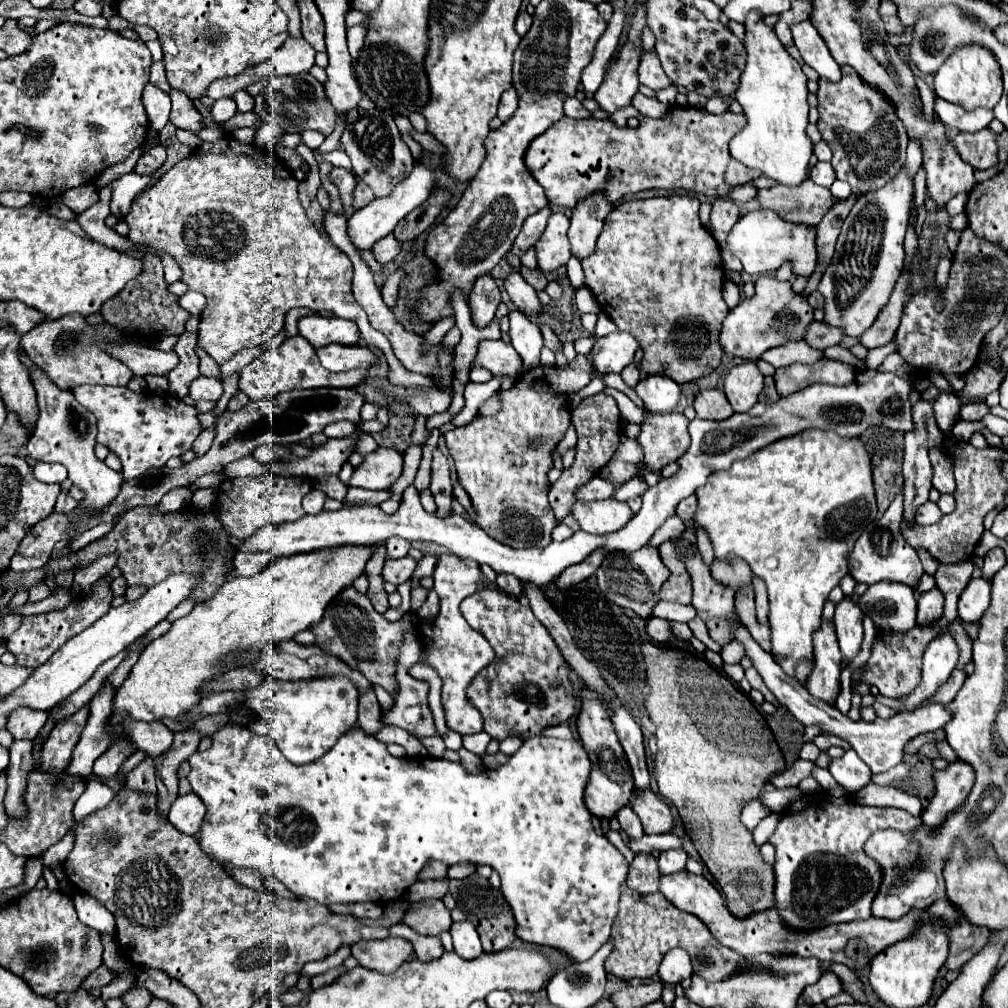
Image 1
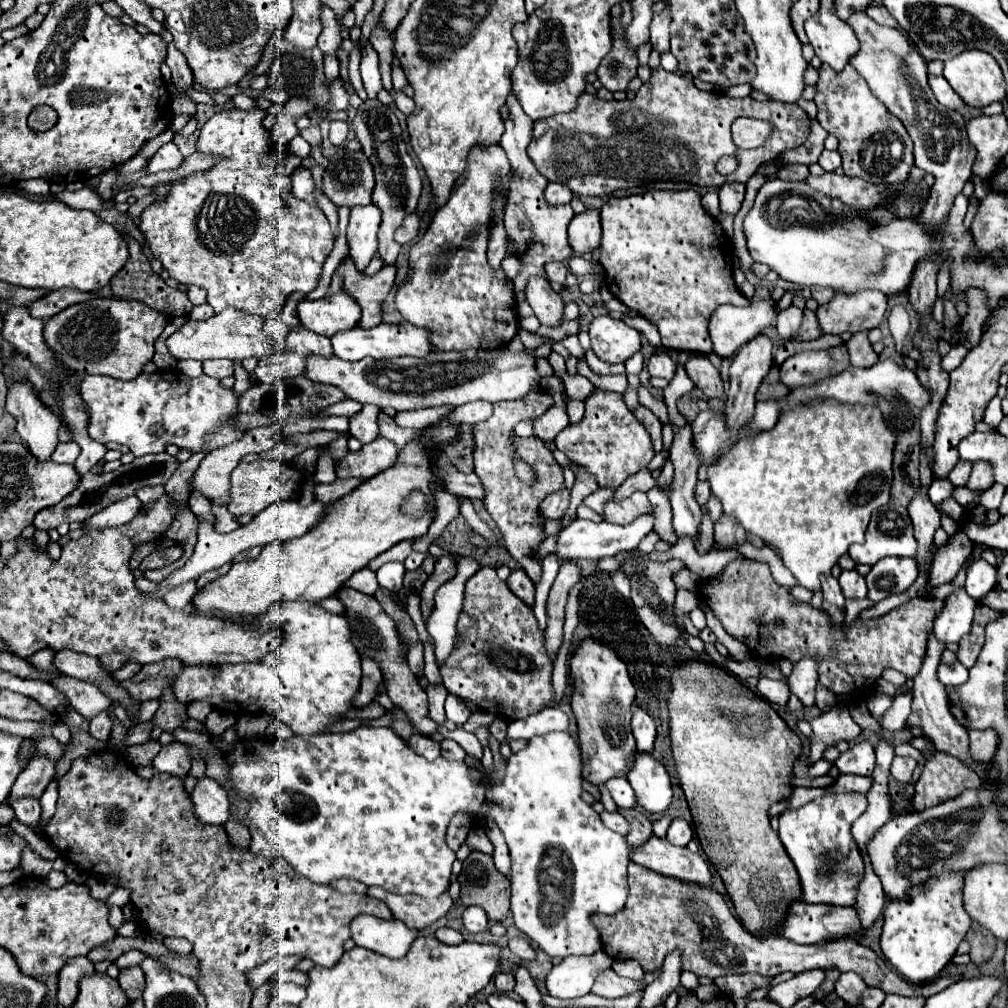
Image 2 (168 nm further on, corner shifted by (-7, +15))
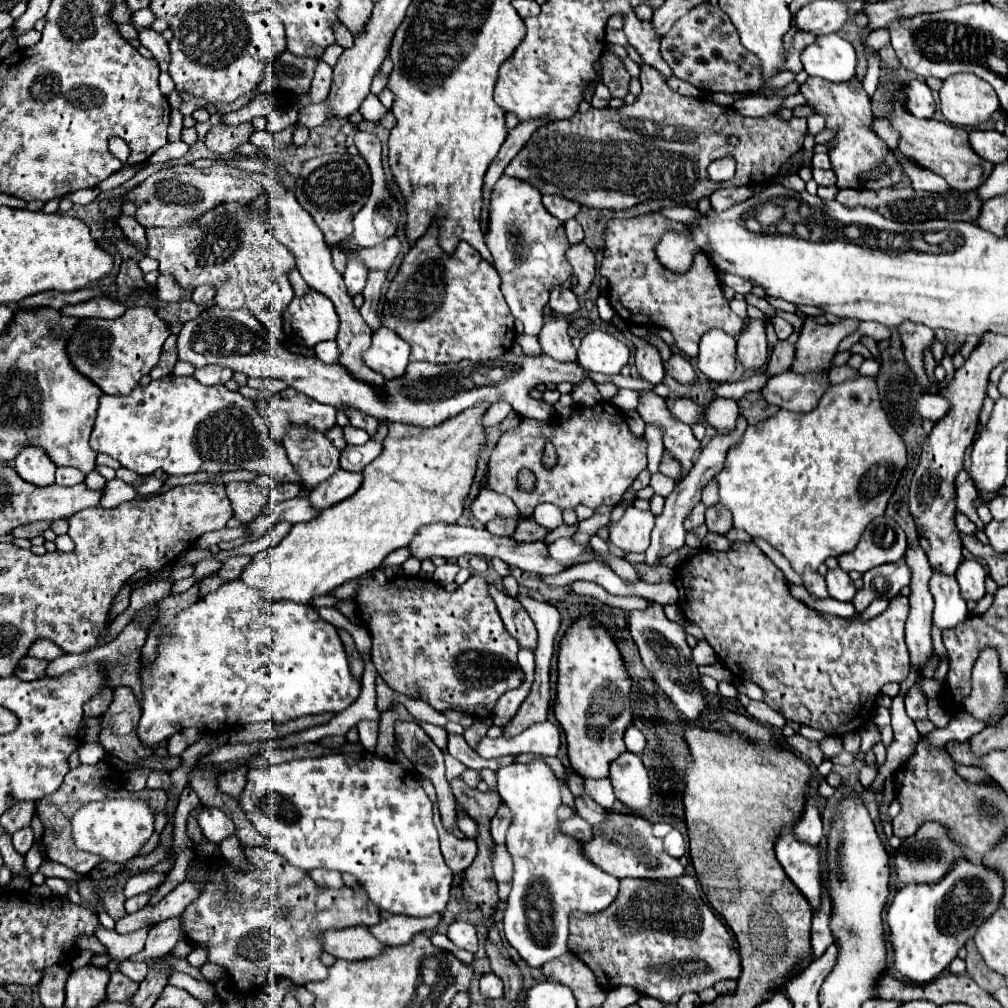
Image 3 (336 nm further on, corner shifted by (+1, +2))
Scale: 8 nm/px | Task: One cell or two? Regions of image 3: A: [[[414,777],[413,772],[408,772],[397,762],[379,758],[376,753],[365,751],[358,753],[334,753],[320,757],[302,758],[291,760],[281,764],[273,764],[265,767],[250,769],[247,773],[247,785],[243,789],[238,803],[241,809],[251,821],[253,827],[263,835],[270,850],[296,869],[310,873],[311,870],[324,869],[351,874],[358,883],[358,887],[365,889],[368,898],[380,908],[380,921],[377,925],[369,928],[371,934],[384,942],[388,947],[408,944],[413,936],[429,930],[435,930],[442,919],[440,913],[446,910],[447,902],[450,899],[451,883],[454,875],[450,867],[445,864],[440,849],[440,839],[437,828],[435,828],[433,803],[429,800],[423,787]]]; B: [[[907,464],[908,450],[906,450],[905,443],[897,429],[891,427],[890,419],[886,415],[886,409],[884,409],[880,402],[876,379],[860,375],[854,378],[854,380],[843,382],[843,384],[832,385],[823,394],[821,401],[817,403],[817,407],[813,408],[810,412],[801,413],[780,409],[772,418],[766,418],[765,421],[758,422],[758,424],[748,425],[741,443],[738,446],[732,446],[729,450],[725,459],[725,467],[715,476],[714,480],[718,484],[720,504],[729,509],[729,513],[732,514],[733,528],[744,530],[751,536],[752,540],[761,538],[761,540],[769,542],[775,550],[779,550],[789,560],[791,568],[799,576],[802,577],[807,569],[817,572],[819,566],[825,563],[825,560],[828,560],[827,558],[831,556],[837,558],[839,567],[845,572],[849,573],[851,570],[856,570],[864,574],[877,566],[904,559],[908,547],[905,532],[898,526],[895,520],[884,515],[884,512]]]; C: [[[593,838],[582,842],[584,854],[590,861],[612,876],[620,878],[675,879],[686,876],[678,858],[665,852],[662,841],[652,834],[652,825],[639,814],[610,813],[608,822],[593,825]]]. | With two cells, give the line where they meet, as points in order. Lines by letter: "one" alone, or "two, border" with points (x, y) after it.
A: two, border (380, 911), (416, 917), (439, 913)
B: two, border (884, 515), (875, 517), (864, 528), (856, 546), (850, 551), (842, 553), (837, 558)
C: one

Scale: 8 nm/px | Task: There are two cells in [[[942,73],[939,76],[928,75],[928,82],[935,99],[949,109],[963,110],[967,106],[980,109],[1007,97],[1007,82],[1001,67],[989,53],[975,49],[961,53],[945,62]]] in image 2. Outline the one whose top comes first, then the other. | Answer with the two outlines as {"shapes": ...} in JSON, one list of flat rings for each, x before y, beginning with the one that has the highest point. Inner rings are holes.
{"shapes":[[[975,49,961,53,945,62,942,73,953,91,961,97,965,106,970,108,987,107,1007,97,1007,82,1005,82,1001,67,993,60,993,56,989,56,989,53]],[[928,75,928,82,930,88,933,90,935,99,937,99,941,105,954,110,963,110,967,107,961,100,961,97,953,91,951,85,949,85,943,75]]]}

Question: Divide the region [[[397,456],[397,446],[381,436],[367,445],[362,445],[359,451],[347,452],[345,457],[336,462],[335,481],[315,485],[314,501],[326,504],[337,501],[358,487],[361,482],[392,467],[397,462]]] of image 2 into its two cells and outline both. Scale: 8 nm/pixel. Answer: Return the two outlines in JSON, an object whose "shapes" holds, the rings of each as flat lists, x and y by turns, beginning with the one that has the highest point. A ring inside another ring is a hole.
{"shapes":[[[378,439,362,445,361,450,347,452,345,457,336,462,336,478,357,478,361,482,375,477,377,473,392,467,397,462,397,446,389,439]],[[335,478,333,483,329,484,316,484,313,490,314,501,318,503,329,504,332,501,337,501,340,497,344,497,352,489,358,487,361,483,361,479]]]}

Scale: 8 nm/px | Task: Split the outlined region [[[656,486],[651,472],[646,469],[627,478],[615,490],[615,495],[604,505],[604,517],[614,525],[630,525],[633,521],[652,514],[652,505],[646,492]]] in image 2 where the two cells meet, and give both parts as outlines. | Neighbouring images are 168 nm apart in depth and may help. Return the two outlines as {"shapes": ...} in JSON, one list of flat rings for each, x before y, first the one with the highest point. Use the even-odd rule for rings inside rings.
{"shapes":[[[646,469,635,473,632,477,627,478,621,486,615,490,613,500,622,501,624,498,629,497,636,491,648,492,649,489,653,489,656,486,656,481,652,477,651,472]],[[636,491,622,501,609,500,604,505,604,517,614,525,630,525,633,521,652,514,646,492]]]}

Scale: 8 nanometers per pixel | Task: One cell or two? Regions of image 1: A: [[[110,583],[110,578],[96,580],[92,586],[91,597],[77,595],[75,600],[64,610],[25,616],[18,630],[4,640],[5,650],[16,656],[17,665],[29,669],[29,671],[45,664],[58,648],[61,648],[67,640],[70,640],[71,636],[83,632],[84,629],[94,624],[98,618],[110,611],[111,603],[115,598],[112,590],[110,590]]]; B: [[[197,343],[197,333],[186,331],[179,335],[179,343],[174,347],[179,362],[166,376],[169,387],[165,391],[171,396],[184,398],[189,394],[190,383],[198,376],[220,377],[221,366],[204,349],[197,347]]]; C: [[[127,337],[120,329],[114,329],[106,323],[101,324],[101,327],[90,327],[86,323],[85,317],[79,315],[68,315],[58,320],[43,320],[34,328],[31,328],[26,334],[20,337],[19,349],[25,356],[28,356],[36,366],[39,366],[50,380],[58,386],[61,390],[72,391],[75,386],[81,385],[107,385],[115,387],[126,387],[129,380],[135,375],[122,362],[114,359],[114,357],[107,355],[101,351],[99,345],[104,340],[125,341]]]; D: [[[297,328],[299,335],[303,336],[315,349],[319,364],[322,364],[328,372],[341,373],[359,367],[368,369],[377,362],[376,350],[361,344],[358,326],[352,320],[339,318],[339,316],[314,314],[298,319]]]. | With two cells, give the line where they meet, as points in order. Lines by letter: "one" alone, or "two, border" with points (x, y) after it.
A: one
B: two, border (196, 346), (194, 351), (198, 358), (198, 371), (200, 375)
C: one
D: two, border (360, 344), (345, 345), (333, 342), (314, 348)

